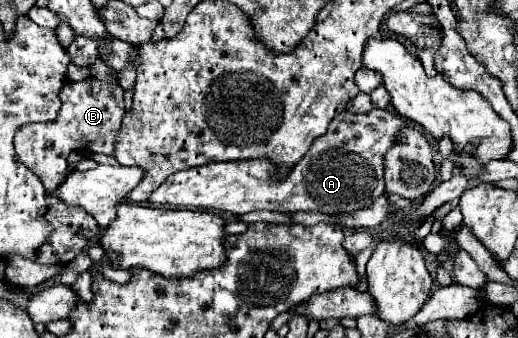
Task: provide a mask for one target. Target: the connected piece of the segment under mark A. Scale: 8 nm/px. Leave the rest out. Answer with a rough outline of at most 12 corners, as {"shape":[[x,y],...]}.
{"shape":[[341,112],[283,180],[265,160],[171,174],[157,206],[361,210],[407,122]]}

